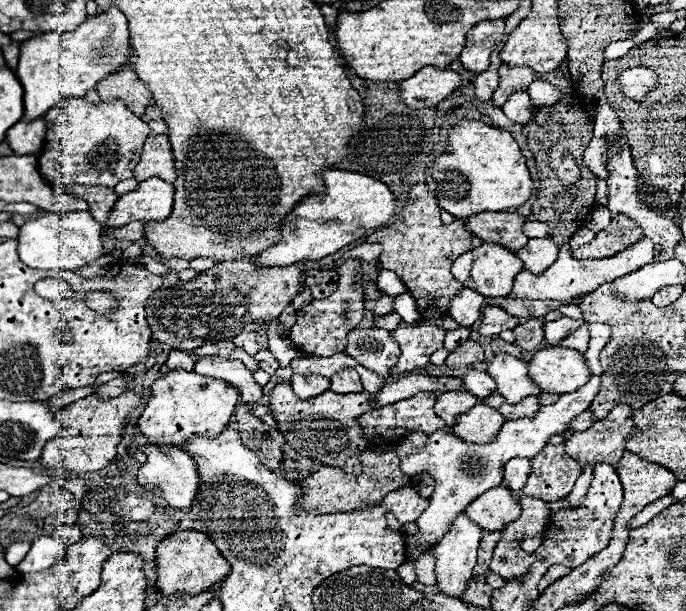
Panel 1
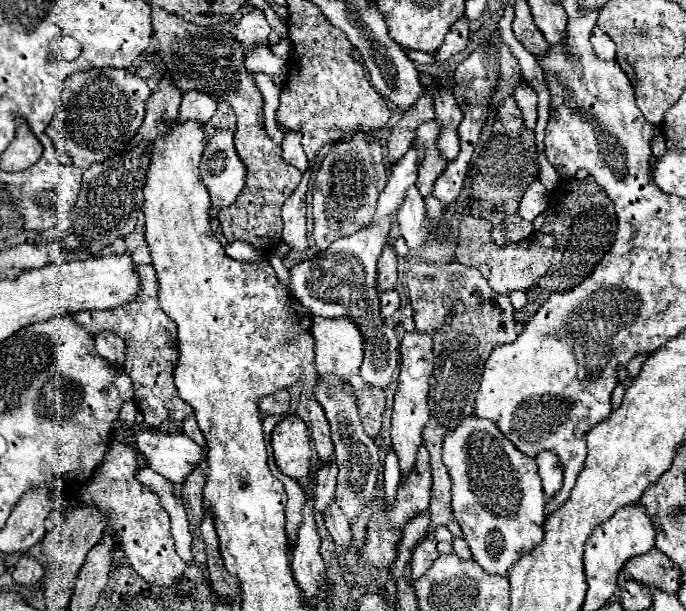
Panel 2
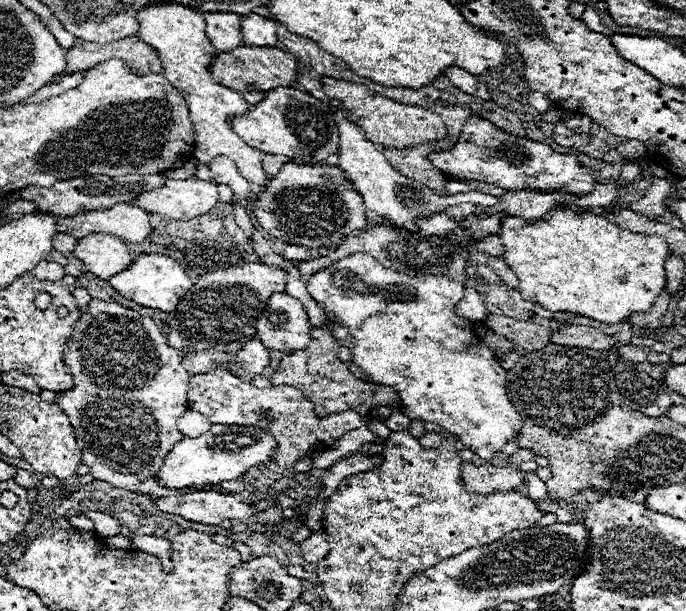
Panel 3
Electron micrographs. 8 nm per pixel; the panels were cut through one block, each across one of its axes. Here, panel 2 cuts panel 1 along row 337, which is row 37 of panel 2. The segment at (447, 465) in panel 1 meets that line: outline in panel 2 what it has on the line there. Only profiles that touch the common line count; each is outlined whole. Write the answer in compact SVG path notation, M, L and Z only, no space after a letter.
M594 28L590 42L594 46L594 54L600 60L616 60L616 46L612 44L612 38L606 32L602 32L600 28Z

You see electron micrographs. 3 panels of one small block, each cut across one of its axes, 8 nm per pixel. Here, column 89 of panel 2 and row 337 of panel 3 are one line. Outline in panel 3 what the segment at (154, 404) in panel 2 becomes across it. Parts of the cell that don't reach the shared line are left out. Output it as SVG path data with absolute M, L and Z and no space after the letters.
M312 326L312 340L308 342L308 348L286 354L272 376L272 384L288 384L300 388L302 394L316 404L316 414L320 416L340 410L354 410L362 416L370 416L370 412L378 406L398 406L398 394L392 388L356 380L346 368L346 364L338 360L338 348L340 344L332 338L332 334L326 328Z

